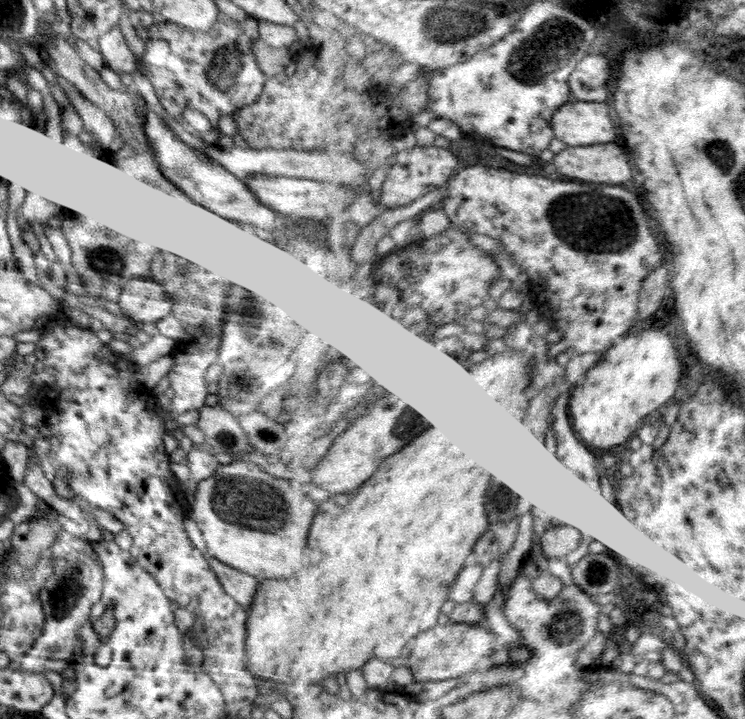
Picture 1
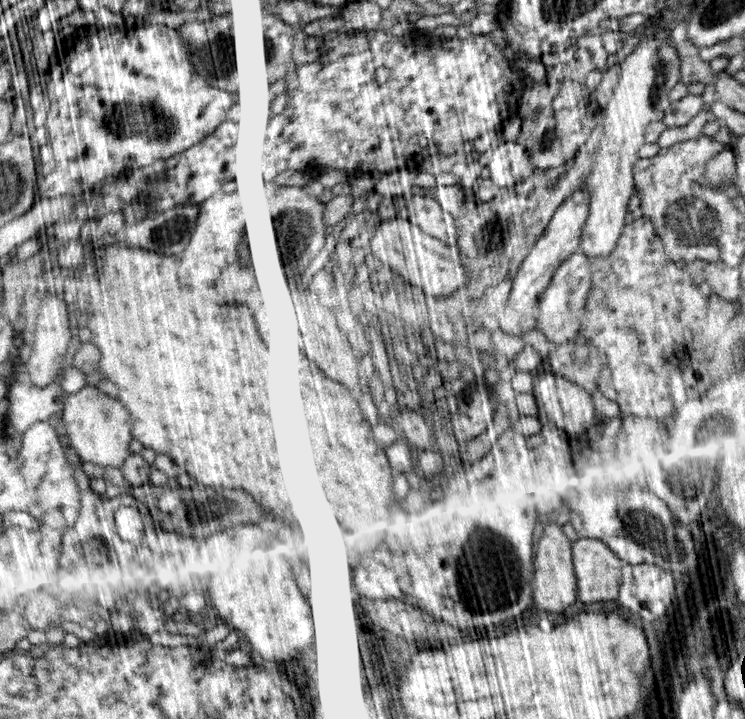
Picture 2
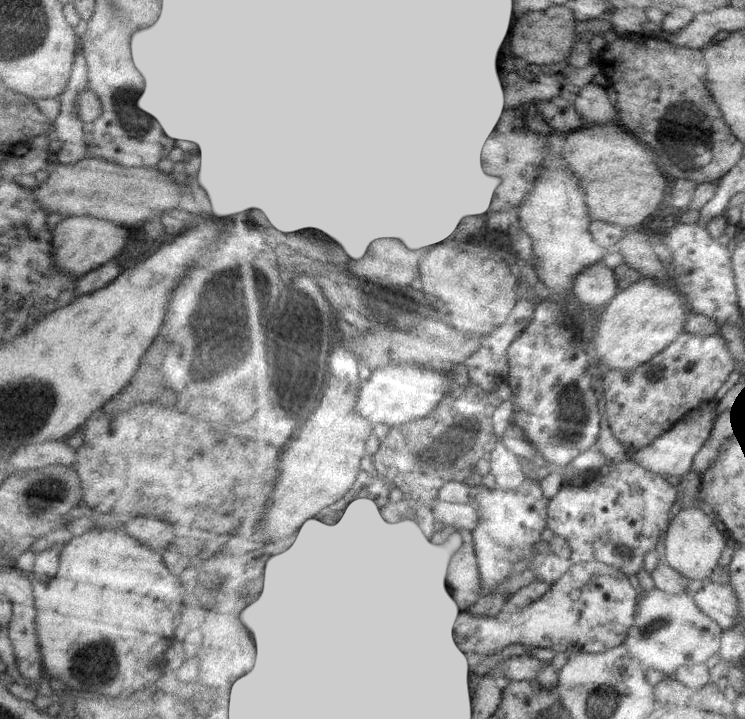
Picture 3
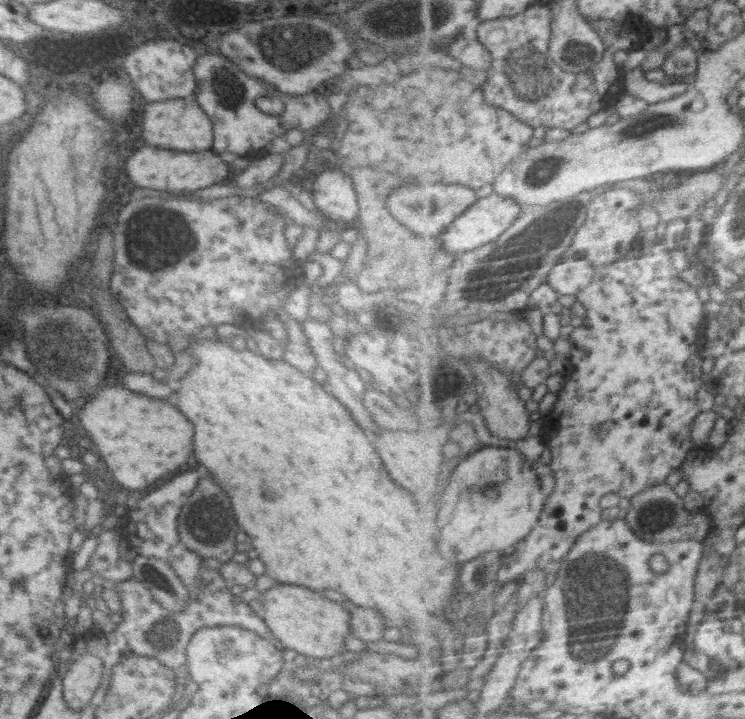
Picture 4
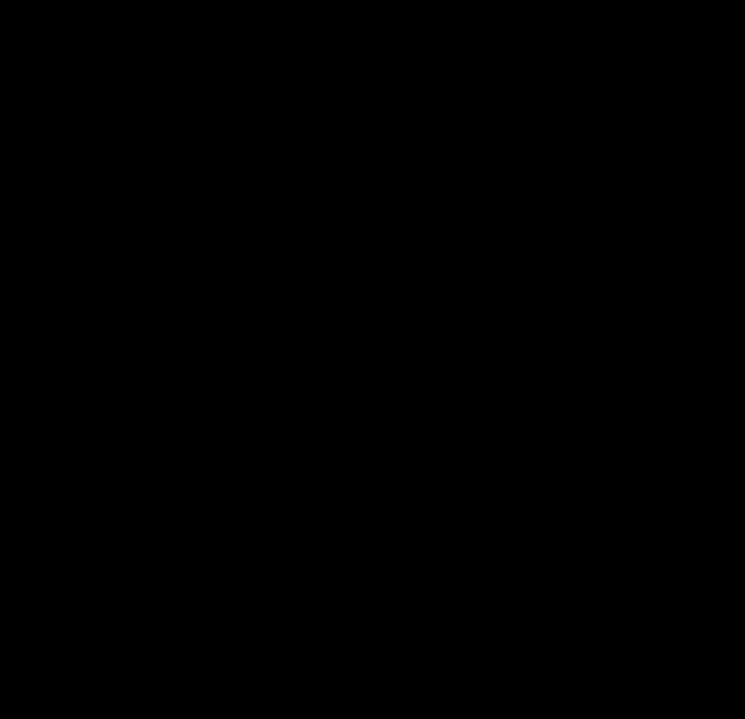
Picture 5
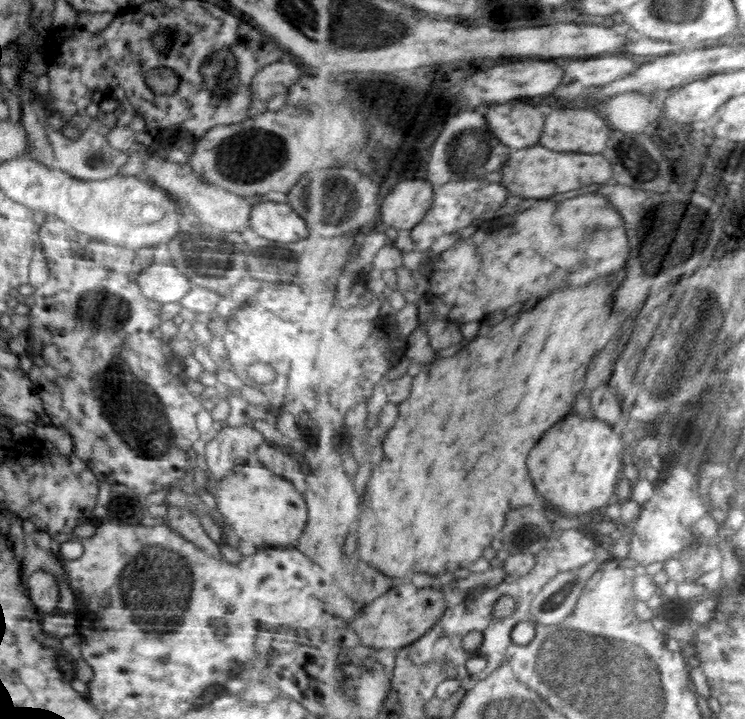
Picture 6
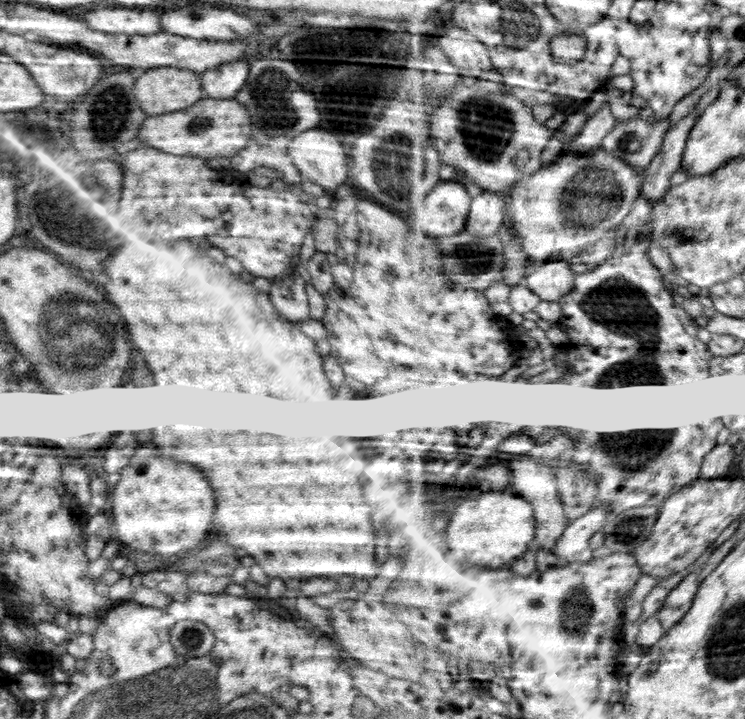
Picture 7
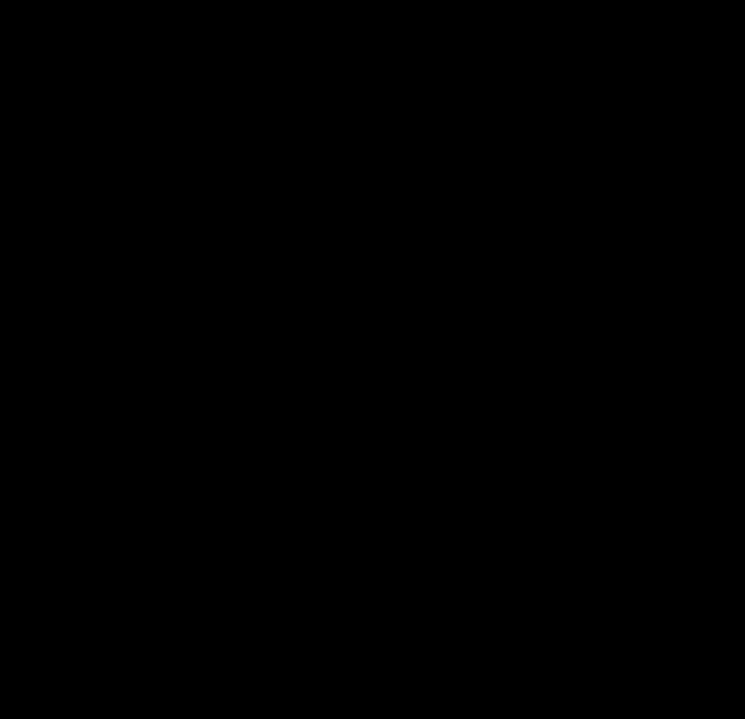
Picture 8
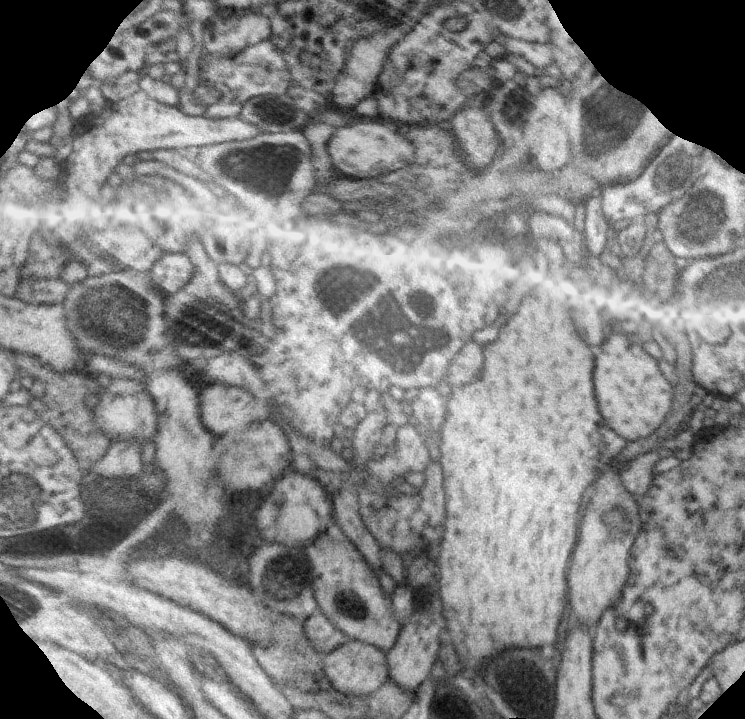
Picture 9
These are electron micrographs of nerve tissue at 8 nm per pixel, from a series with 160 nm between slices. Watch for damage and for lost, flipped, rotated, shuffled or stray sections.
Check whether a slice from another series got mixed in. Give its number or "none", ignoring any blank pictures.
3

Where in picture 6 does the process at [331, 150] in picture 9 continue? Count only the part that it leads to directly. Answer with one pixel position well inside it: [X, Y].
[264, 511]

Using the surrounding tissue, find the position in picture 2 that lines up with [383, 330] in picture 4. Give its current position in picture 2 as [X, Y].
[431, 347]

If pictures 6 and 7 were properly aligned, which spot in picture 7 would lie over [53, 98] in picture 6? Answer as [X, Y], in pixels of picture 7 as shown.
[687, 69]

